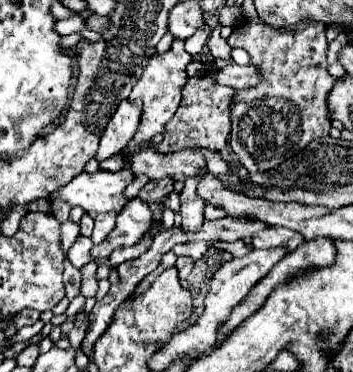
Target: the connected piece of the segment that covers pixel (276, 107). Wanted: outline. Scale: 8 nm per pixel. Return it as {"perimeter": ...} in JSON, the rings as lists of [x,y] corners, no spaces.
{"perimeter":[[[242,21],[234,27],[232,35],[228,37],[230,47],[242,47],[250,53],[252,65],[260,67],[264,75],[264,83],[242,89],[234,97],[232,105],[232,133],[230,133],[230,145],[234,153],[240,157],[240,163],[250,171],[270,171],[276,167],[276,163],[282,163],[284,159],[300,153],[312,139],[326,137],[330,133],[332,121],[328,115],[328,91],[332,91],[336,79],[328,73],[326,65],[326,29],[322,23],[301,23],[295,29],[283,29],[278,31],[270,25],[256,25],[250,21]]]}

